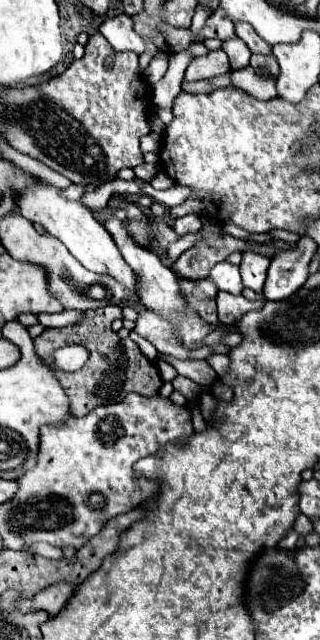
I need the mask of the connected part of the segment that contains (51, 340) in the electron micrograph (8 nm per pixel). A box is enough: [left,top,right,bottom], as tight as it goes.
[28,319,163,417]

